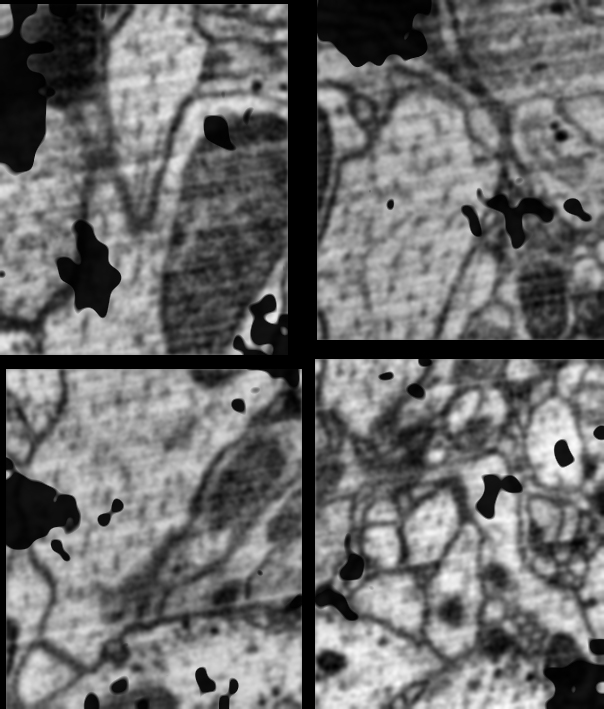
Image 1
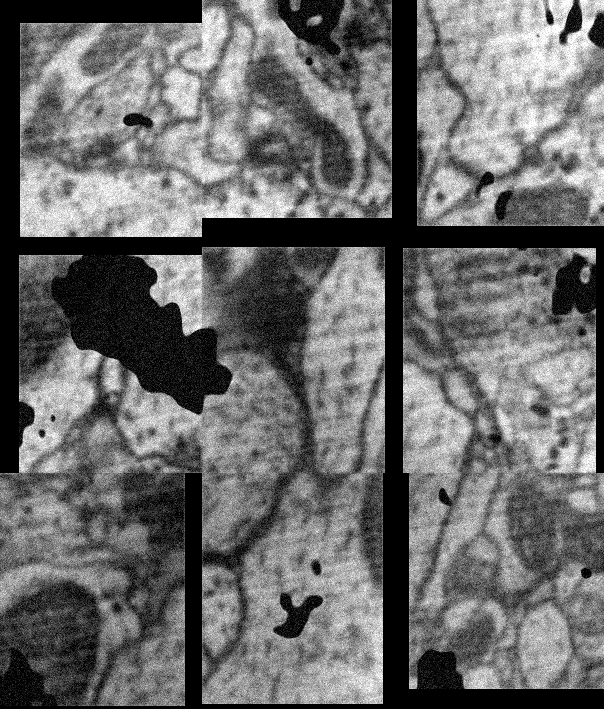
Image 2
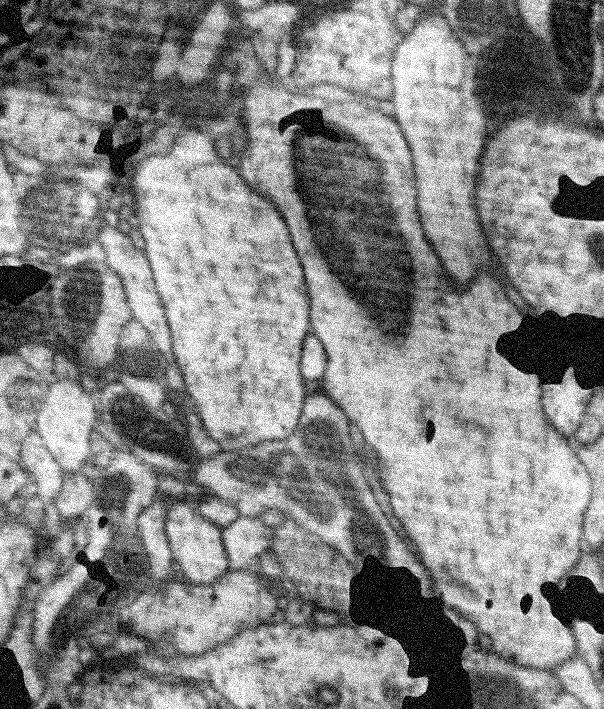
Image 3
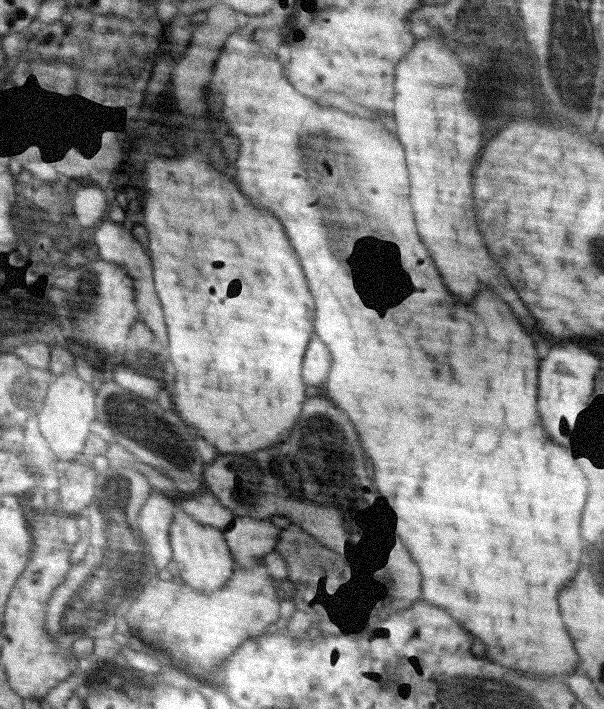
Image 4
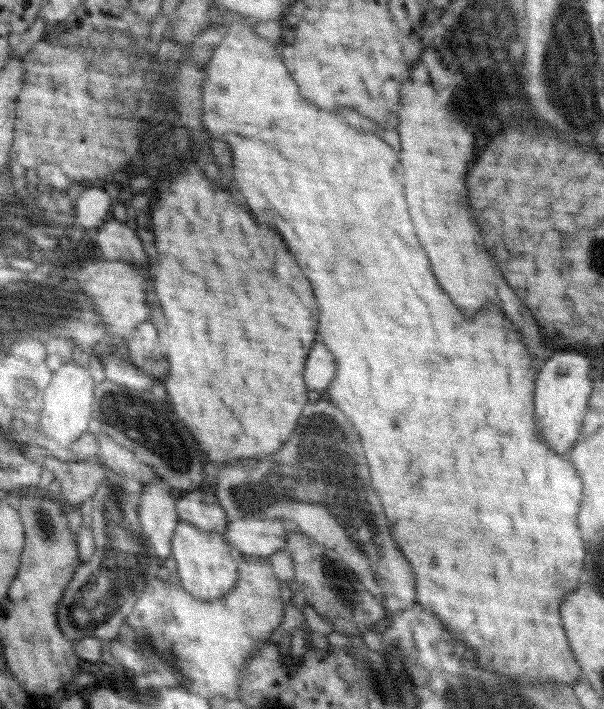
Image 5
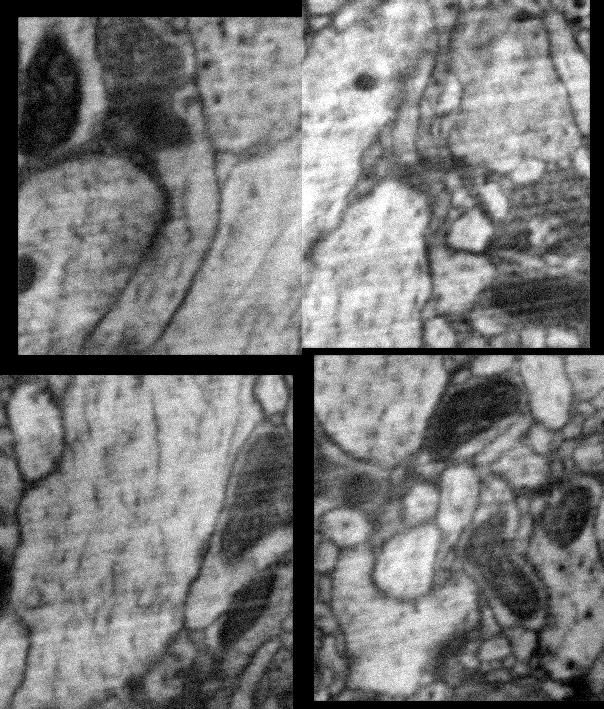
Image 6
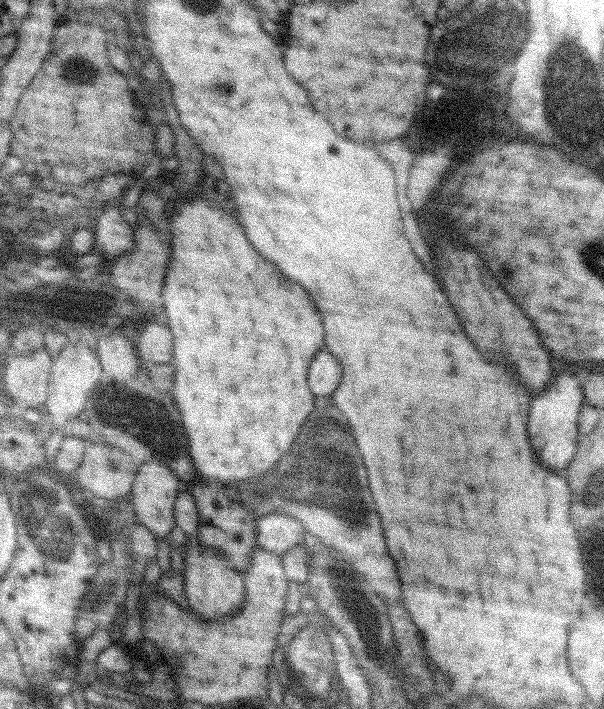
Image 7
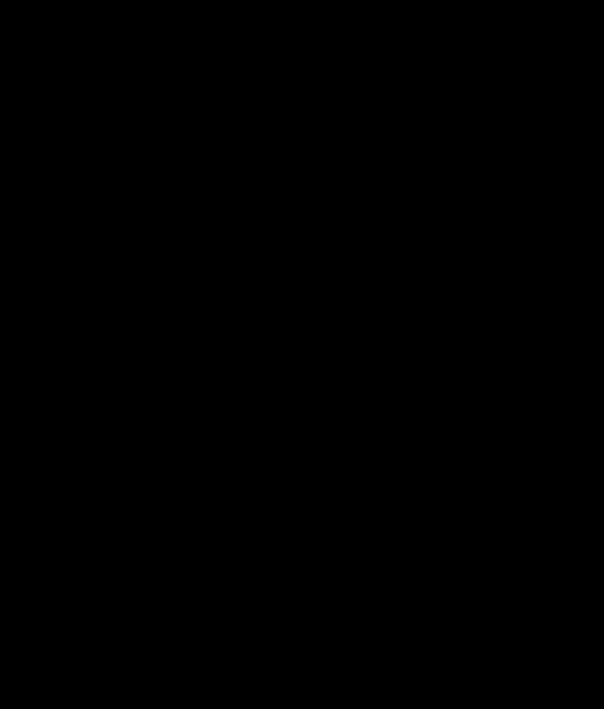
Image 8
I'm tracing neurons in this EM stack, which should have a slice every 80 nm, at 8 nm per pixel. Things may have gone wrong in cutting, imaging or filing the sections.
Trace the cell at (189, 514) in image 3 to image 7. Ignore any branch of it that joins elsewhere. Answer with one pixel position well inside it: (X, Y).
(215, 588)

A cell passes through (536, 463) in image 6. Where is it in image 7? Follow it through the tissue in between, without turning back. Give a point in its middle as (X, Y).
(112, 473)

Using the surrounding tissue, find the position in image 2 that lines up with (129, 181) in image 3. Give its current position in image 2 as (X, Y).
(466, 428)

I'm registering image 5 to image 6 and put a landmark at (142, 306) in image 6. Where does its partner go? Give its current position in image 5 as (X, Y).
(479, 289)

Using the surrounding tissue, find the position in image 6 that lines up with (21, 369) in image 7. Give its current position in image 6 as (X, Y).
(593, 360)

